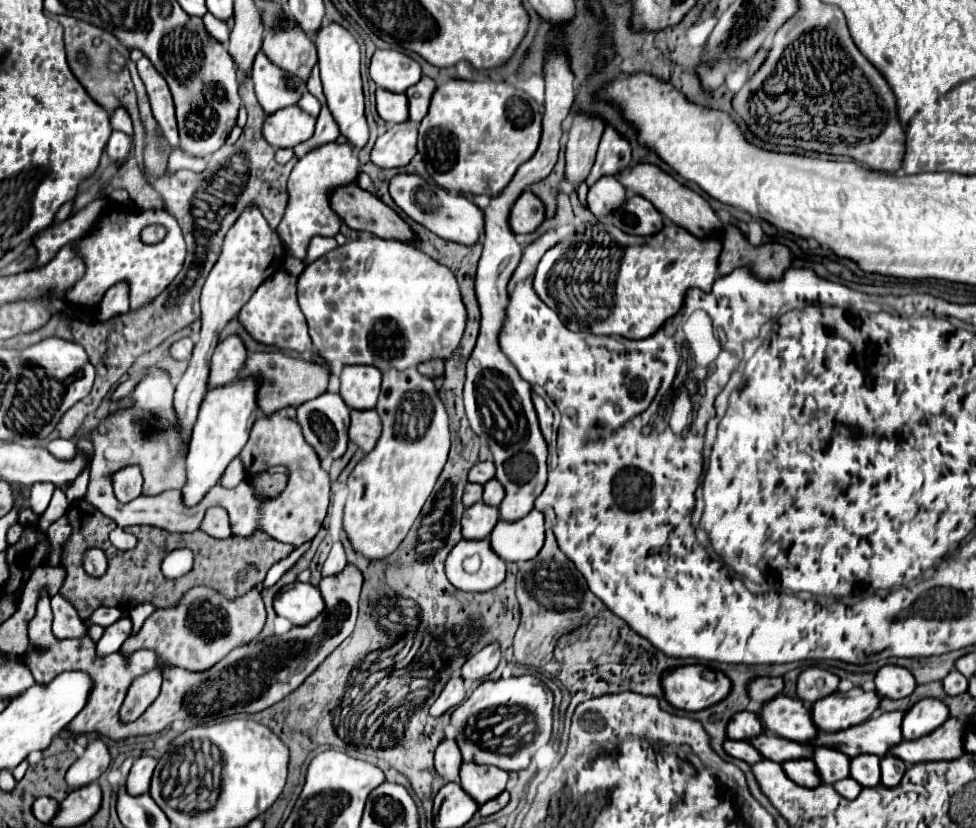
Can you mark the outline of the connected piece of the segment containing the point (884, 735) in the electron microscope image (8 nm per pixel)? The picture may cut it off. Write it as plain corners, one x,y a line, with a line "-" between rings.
882,712
878,718
870,718
860,726
852,726
848,730
832,734
820,732
820,738
816,738
816,742
810,742
810,746
836,748
850,758
856,758
860,754
884,756
892,746
902,742
902,718
902,712

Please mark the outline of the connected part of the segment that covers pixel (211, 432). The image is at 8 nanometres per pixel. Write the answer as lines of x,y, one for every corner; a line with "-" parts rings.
246,378
246,380
234,380
232,384
222,388
214,388
204,396
192,432
190,452
186,456
186,484
180,490
184,506
188,508
196,506
208,494
208,490
218,484
228,464
244,448
248,434
260,414
256,404
256,390
258,390
258,382
254,378

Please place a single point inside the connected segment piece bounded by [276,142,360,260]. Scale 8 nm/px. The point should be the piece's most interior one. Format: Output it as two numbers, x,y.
314,178

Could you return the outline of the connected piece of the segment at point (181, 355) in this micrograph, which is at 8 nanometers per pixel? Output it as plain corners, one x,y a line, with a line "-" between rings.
182,338
182,340
178,340
178,342
172,344
170,354
172,354
172,358
176,358
176,360
188,360
190,354
192,354
192,348
194,348
192,340
190,340
190,338

